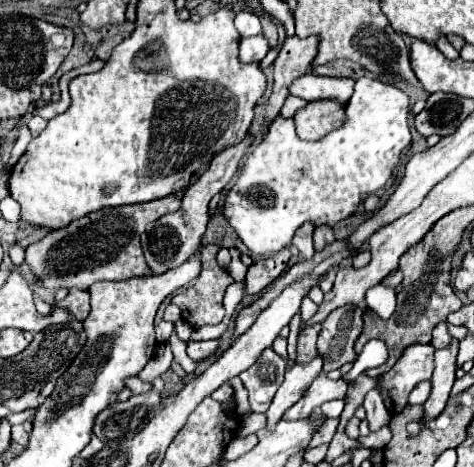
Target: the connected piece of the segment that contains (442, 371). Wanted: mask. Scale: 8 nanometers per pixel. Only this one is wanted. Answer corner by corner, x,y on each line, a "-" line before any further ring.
453,341
447,349
439,349
435,351
435,369
433,369
433,377
431,377
431,395
429,399
425,401
425,413
419,421
411,421
407,423
407,433
411,437
419,435
423,425
431,419
435,419
443,409
445,409
445,403
447,403
447,397
449,397
449,391
455,383
455,359
457,359
457,341

